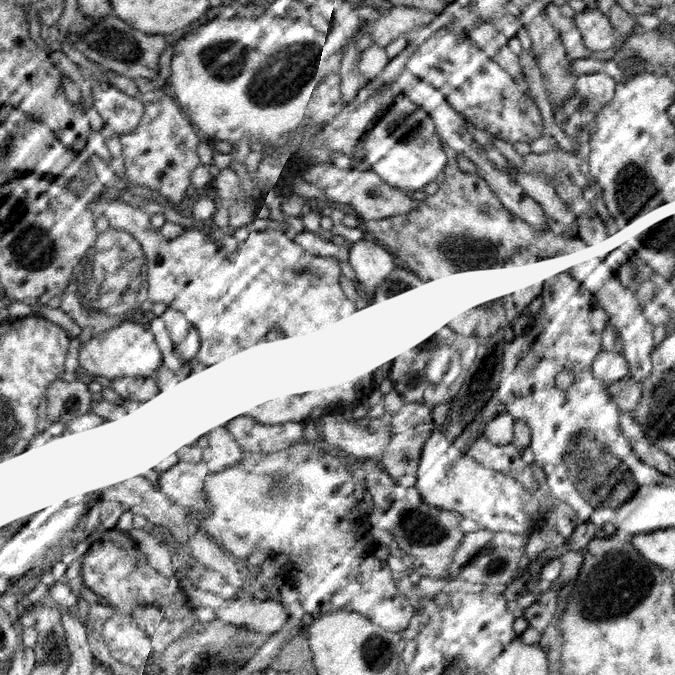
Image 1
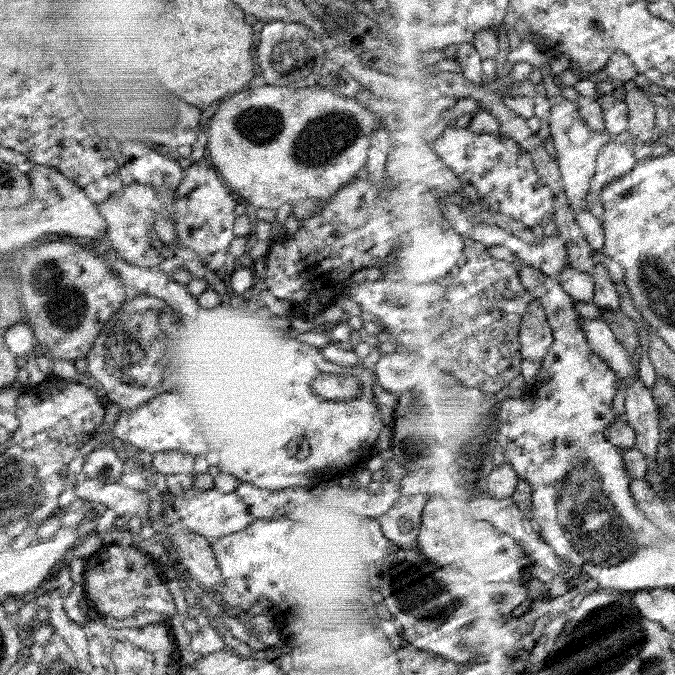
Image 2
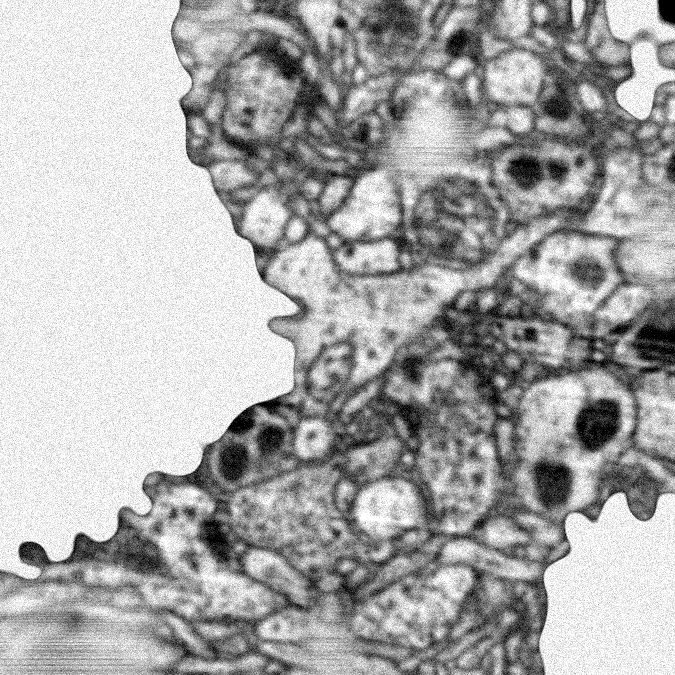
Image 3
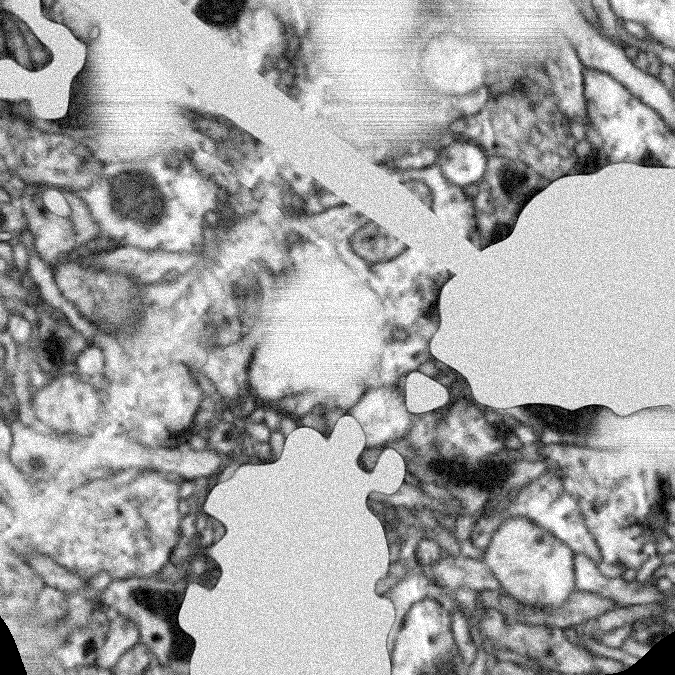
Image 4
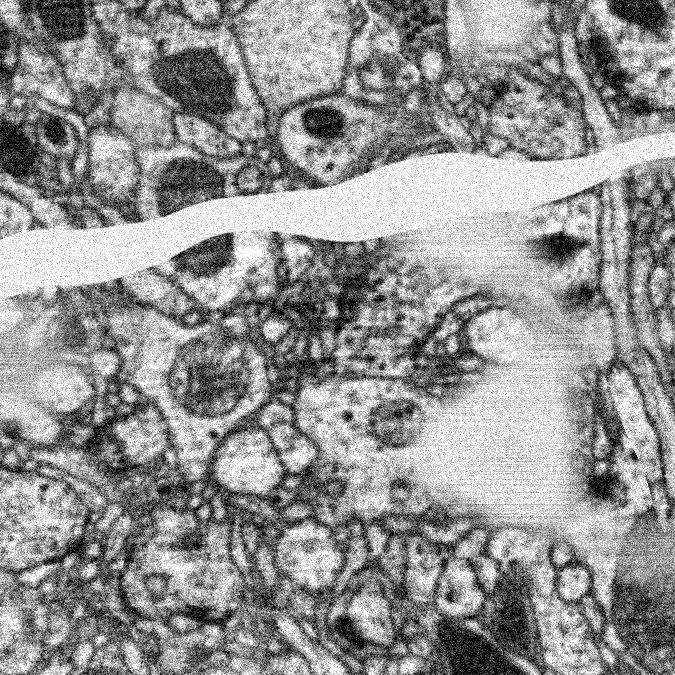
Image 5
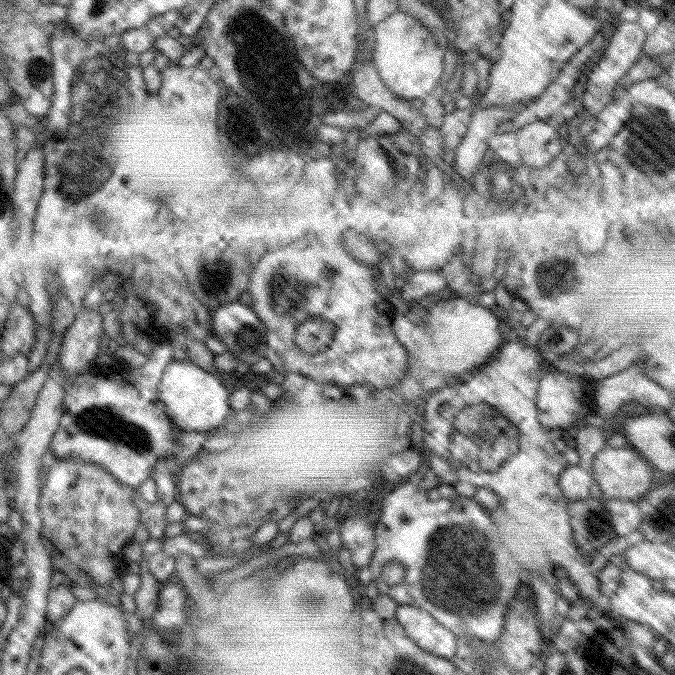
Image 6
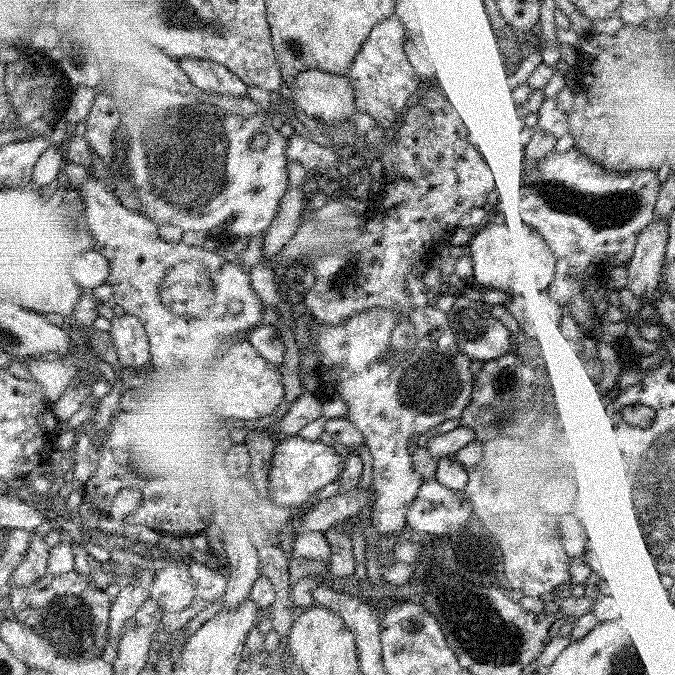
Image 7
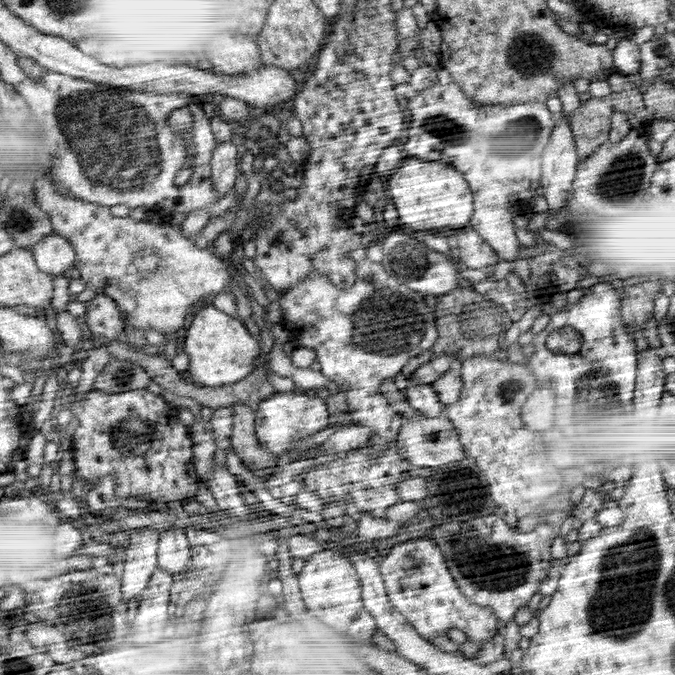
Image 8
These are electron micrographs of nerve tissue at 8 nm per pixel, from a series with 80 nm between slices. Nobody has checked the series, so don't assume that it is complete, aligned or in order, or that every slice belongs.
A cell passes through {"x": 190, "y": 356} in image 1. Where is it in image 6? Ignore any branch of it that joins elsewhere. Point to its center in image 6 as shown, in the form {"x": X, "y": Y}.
{"x": 423, "y": 356}

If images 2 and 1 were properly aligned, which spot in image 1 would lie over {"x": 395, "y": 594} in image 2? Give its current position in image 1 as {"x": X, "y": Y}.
{"x": 398, "y": 528}

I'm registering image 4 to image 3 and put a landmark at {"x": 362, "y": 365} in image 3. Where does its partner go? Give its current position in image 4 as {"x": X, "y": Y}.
{"x": 354, "y": 223}

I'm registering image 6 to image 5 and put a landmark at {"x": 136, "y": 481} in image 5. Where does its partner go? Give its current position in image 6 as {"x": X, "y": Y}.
{"x": 582, "y": 356}

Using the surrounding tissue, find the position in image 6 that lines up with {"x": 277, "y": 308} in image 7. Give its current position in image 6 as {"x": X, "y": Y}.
{"x": 411, "y": 399}

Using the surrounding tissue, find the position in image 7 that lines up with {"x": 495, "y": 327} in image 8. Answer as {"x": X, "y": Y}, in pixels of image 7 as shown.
{"x": 535, "y": 405}

